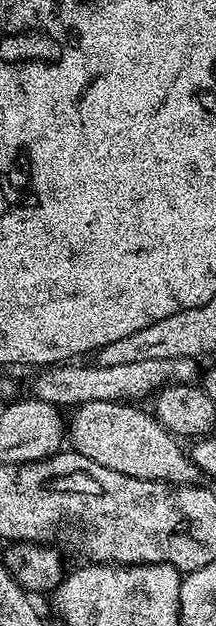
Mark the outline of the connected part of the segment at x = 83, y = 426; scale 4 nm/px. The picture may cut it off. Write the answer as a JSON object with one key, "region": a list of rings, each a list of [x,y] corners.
{"region":[[[112,399],[81,404],[73,412],[74,420],[68,423],[69,446],[96,461],[97,465],[127,474],[128,477],[144,481],[155,479],[158,482],[197,484],[200,470],[184,449],[182,452],[181,445],[177,443],[179,440],[161,422],[156,421],[153,414],[136,407],[139,406]]]}

